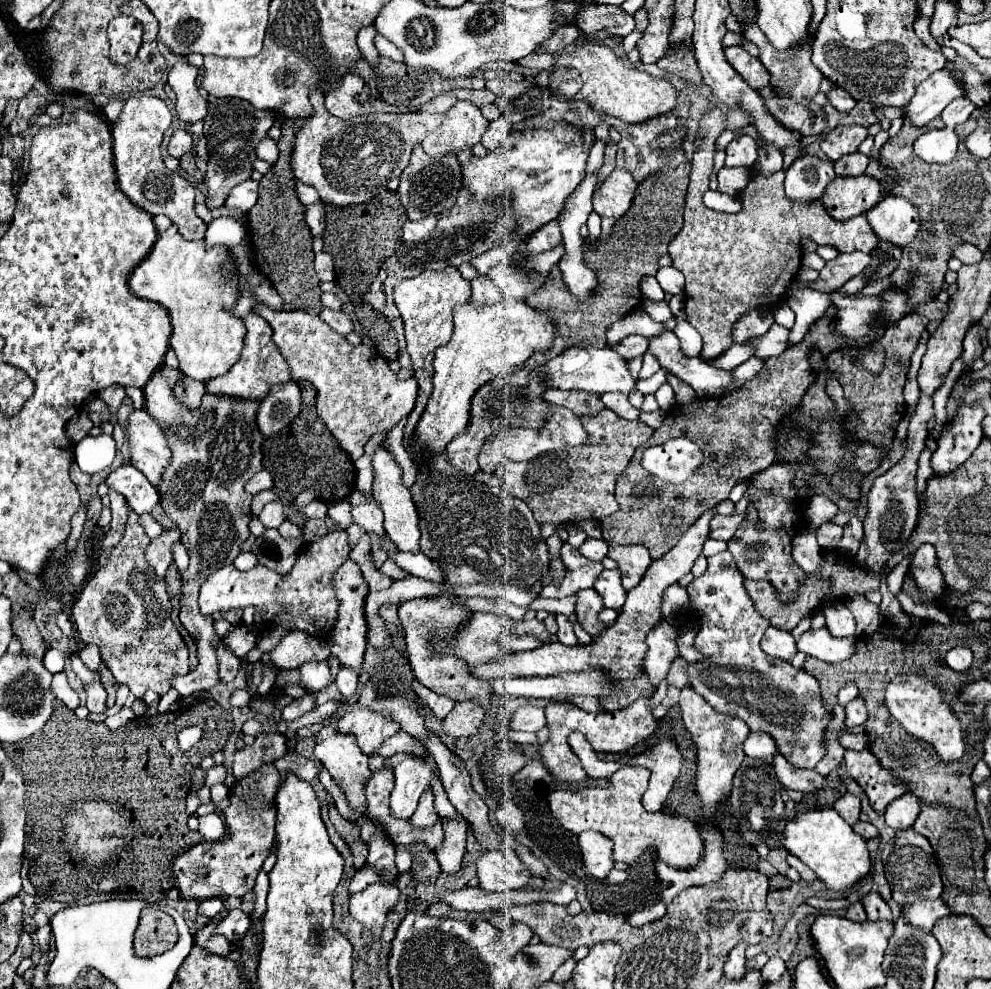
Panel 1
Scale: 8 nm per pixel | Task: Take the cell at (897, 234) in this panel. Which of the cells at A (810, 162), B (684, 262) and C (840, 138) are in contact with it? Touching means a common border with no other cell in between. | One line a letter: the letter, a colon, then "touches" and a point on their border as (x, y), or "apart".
A: apart
B: touches (872, 227)
C: apart

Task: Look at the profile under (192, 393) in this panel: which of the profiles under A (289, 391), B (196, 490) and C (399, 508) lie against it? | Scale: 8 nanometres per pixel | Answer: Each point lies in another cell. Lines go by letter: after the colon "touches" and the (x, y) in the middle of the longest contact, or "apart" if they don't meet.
A: apart
B: touches (183, 405)
C: apart

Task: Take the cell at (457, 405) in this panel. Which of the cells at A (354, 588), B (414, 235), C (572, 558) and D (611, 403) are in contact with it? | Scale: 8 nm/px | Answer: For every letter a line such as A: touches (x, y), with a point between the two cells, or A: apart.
A: apart
B: apart
C: apart
D: apart

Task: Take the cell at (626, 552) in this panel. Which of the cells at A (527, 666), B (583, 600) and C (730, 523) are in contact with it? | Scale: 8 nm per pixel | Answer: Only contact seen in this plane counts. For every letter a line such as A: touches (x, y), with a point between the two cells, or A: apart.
A: touches (641, 578)
B: apart
C: apart

